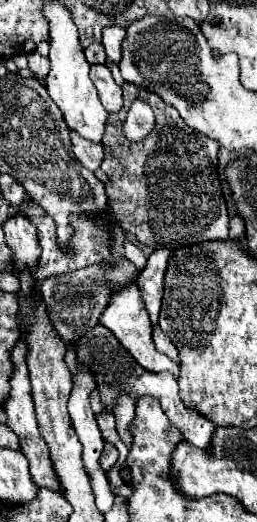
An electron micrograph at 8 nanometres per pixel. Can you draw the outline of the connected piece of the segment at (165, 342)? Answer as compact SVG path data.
M153 326L153 342L155 342L155 348L163 354L167 354L173 362L179 362L177 358L177 348L173 346L173 342L163 334L163 330L159 326Z

